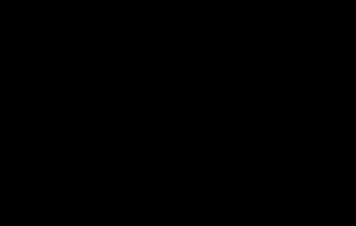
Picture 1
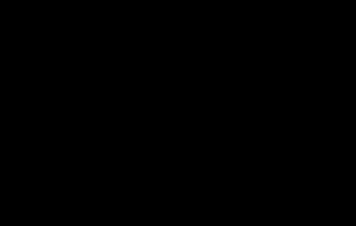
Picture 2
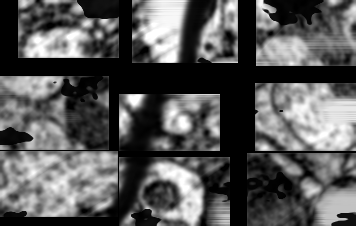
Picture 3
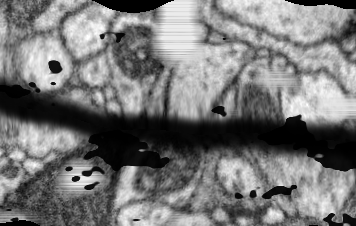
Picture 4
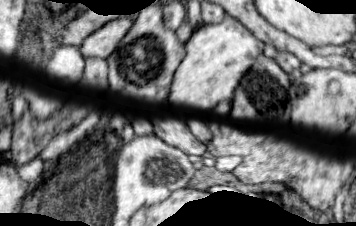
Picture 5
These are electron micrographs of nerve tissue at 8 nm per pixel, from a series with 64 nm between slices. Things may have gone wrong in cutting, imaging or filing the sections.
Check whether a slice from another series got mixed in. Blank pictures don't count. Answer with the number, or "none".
none

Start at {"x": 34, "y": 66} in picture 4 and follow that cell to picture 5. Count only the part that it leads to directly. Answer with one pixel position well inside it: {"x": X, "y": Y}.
{"x": 65, "y": 68}

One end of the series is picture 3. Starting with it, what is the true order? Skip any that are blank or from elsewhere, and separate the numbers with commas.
3, 5, 4

